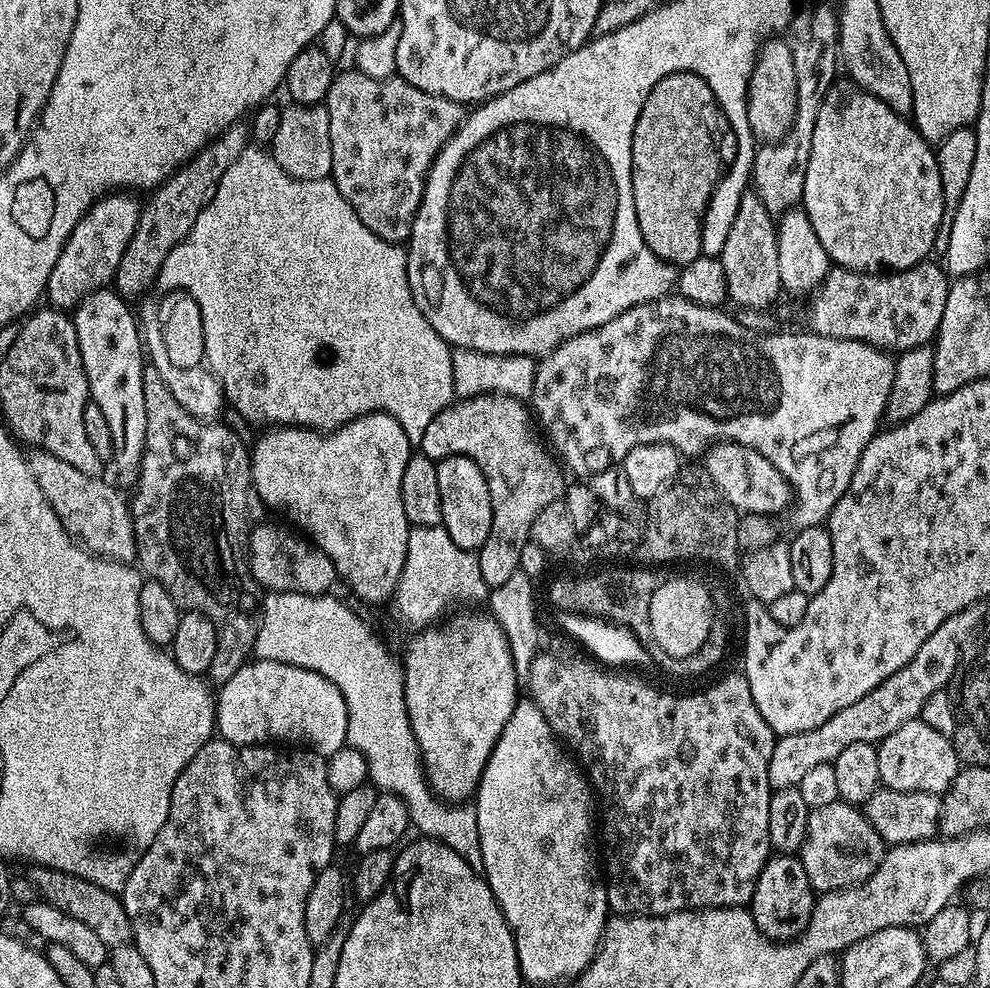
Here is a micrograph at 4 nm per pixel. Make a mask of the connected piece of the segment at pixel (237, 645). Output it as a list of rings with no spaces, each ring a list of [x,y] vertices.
[[[151,362],[145,363],[144,366],[142,393],[145,395],[146,408],[145,448],[143,454],[141,454],[138,475],[135,477],[135,479],[137,478],[136,493],[130,496],[132,521],[134,522],[134,534],[136,535],[136,560],[145,577],[162,582],[162,586],[166,586],[166,590],[170,590],[170,598],[174,598],[174,602],[181,610],[202,614],[214,626],[216,631],[214,662],[210,662],[206,676],[213,685],[219,686],[230,682],[230,678],[234,678],[236,671],[243,664],[249,663],[250,657],[256,651],[256,639],[258,638],[262,615],[262,586],[253,578],[252,567],[248,565],[248,539],[252,531],[256,529],[257,524],[265,519],[266,509],[264,503],[260,501],[260,495],[252,481],[250,448],[245,441],[238,438],[238,434],[234,434],[234,430],[230,430],[222,422],[199,420],[194,418],[192,411],[182,410],[178,398],[174,398],[174,394],[170,394],[170,386],[166,386],[166,382],[162,382],[162,374],[158,374],[158,370]]]

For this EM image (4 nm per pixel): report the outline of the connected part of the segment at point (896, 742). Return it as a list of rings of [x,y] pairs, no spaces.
[[[914,719],[906,726],[898,726],[894,734],[881,740],[878,745],[878,770],[880,783],[885,788],[899,792],[934,792],[943,794],[954,782],[962,765],[956,756],[956,748],[949,737],[926,726],[926,722]]]

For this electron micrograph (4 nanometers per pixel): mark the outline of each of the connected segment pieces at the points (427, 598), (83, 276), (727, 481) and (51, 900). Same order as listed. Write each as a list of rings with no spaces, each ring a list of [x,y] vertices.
[[[443,526],[409,527],[406,558],[394,593],[396,616],[406,627],[411,630],[433,627],[445,615],[447,604],[456,604],[459,600],[464,604],[472,604],[475,600],[484,602],[489,599],[489,591],[476,552],[454,546],[454,538],[450,538]]]
[[[132,194],[102,196],[88,209],[78,226],[74,226],[70,238],[66,238],[66,246],[62,246],[62,254],[58,254],[58,262],[54,262],[54,270],[50,270],[46,300],[51,307],[75,309],[92,291],[115,281],[118,262],[122,262],[122,254],[126,254],[130,238],[134,238],[141,211],[141,201],[136,201]]]
[[[725,440],[713,443],[703,460],[704,471],[710,474],[722,498],[726,498],[737,513],[771,517],[772,512],[780,512],[784,507],[785,511],[793,503],[794,493],[790,482],[766,457],[758,454],[758,450]]]
[[[41,864],[31,865],[26,875],[30,882],[34,882],[41,901],[90,926],[90,930],[94,930],[94,934],[98,934],[98,938],[102,938],[102,942],[106,942],[109,949],[132,940],[130,918],[124,909],[123,899],[117,893],[102,890],[102,886],[86,882],[86,878],[78,878],[74,874],[66,874],[62,870],[54,870]]]

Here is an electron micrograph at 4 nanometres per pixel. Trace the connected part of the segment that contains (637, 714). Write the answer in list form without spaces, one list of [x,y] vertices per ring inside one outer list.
[[[540,650],[536,653],[536,657],[533,659],[532,665],[529,668],[526,683],[528,683],[529,690],[532,691],[529,692],[530,699],[536,703],[538,710],[542,710],[546,722],[550,722],[552,731],[555,732],[557,737],[578,757],[579,763],[582,765],[583,771],[590,777],[595,791],[599,793],[599,795],[601,792],[601,794],[608,799],[604,804],[604,808],[602,804],[602,860],[606,865],[609,909],[618,916],[669,916],[675,912],[691,912],[701,908],[743,908],[751,905],[756,880],[760,876],[760,872],[764,869],[764,863],[770,859],[770,849],[772,846],[770,842],[770,798],[772,797],[774,789],[768,777],[768,771],[770,770],[770,754],[774,754],[774,746],[776,745],[778,737],[776,733],[770,730],[770,726],[766,726],[766,718],[762,718],[762,714],[758,714],[758,706],[754,706],[754,694],[750,694],[750,682],[748,679],[745,678],[743,674],[724,676],[717,684],[710,685],[705,692],[692,692],[689,696],[675,696],[672,692],[659,692],[654,685],[647,684],[646,681],[639,680],[636,676],[627,676],[627,674],[629,674],[627,671],[609,670],[607,667],[601,666],[591,659],[585,659],[586,660],[567,660],[566,657],[559,656],[556,652]]]

